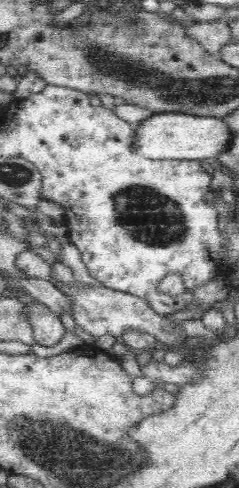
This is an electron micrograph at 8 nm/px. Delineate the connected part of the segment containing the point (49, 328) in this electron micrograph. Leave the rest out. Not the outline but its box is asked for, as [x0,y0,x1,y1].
[28,305,67,349]

